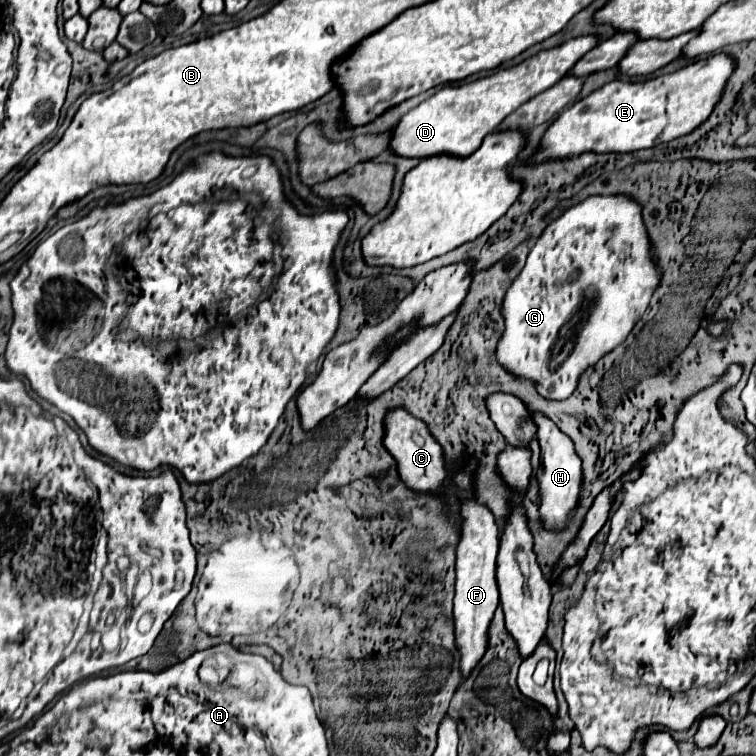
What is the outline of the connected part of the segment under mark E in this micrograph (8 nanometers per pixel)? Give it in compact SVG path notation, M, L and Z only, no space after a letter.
M714 53L668 75L642 81L614 79L592 91L588 97L576 101L554 119L542 137L542 149L534 155L534 163L564 159L586 151L630 153L688 135L698 129L706 117L710 117L722 99L722 87L726 87L726 81L734 69L734 57Z

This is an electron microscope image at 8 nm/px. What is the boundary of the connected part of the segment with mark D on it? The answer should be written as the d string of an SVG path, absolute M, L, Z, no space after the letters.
M582 35L574 37L558 47L544 49L526 61L498 69L496 73L462 83L462 85L446 85L438 93L434 93L430 99L408 111L396 125L390 147L396 155L402 157L430 157L438 153L450 153L458 157L466 157L474 153L482 139L496 129L496 125L502 125L502 121L516 111L522 103L530 101L534 95L546 91L548 87L556 85L566 73L584 57L594 45L600 43L598 35Z

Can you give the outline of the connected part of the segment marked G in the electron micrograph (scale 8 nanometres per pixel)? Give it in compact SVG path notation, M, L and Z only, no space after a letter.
M624 193L590 195L566 209L536 239L524 269L506 291L502 301L504 331L496 359L512 377L532 381L546 399L566 399L574 393L578 377L630 335L662 281L662 269L652 257L654 249L642 221L642 205L632 199Z

